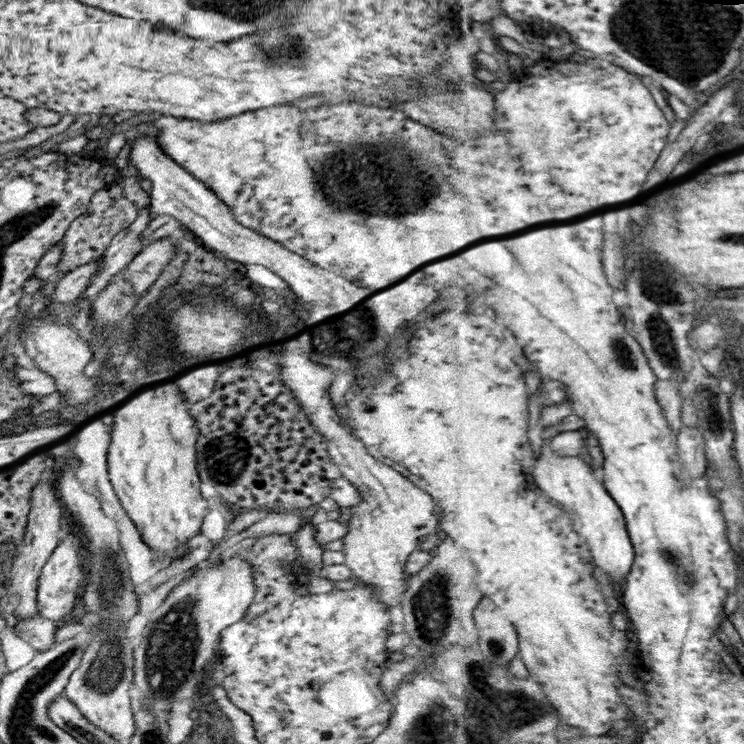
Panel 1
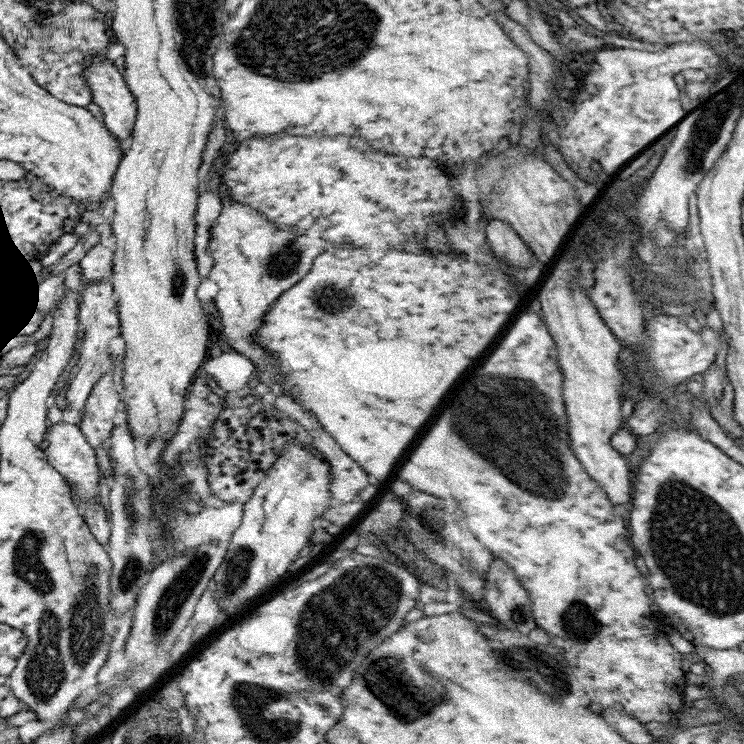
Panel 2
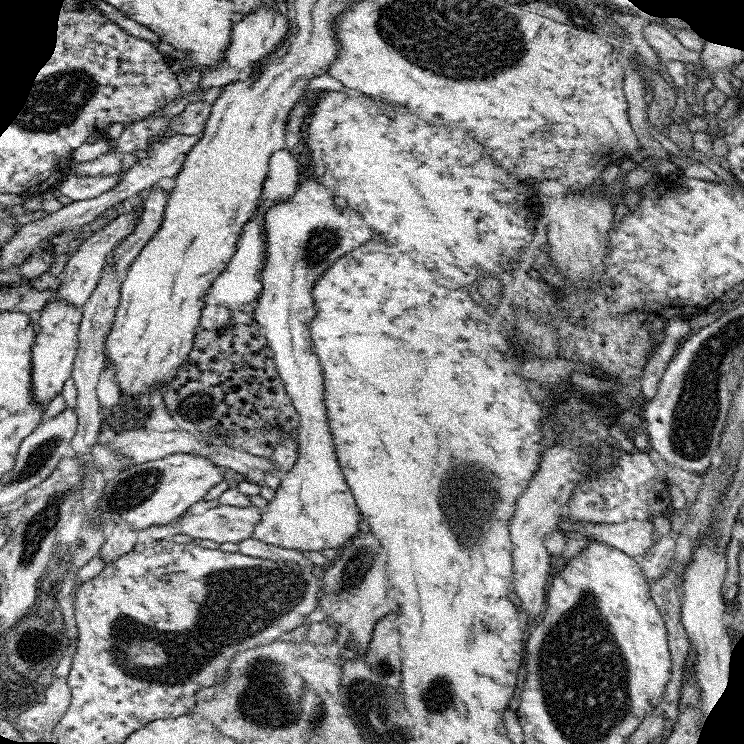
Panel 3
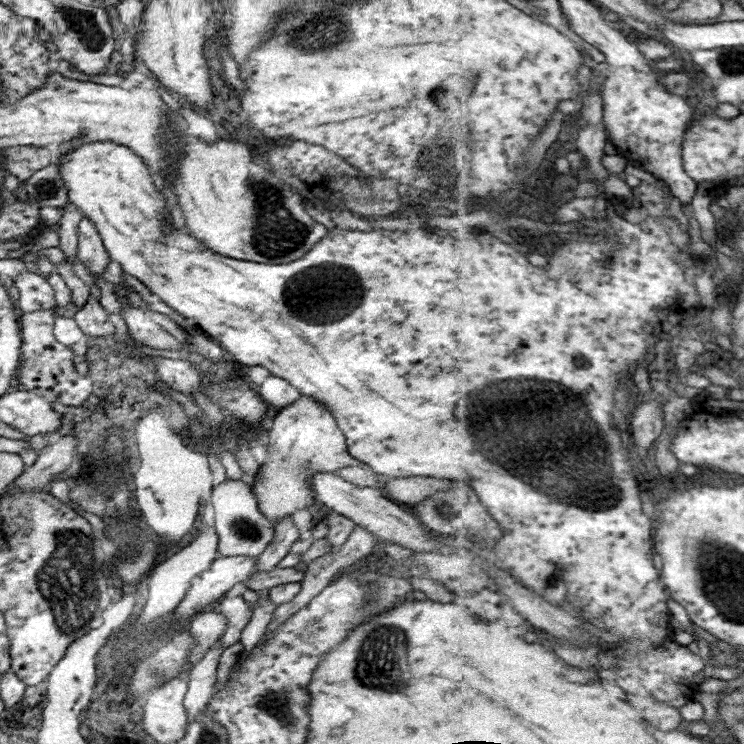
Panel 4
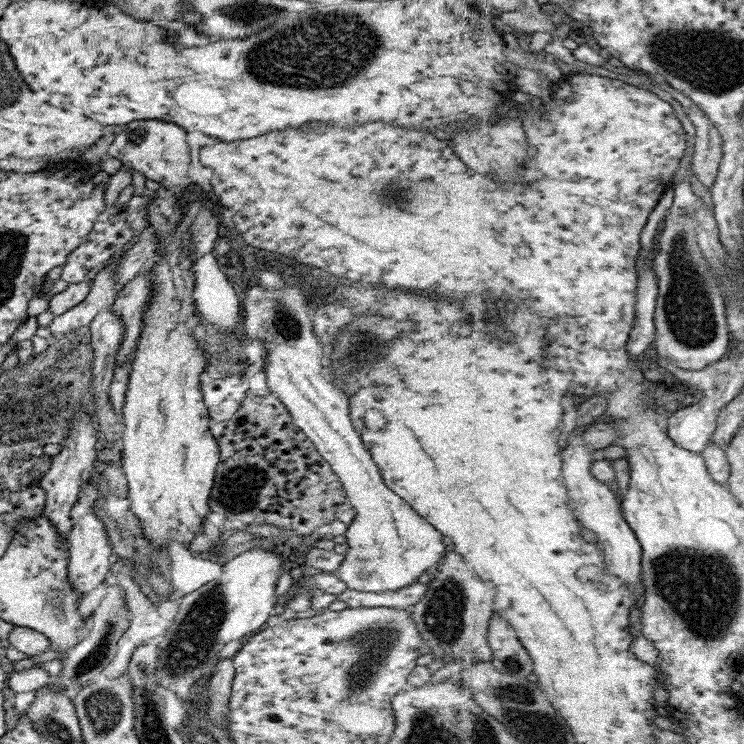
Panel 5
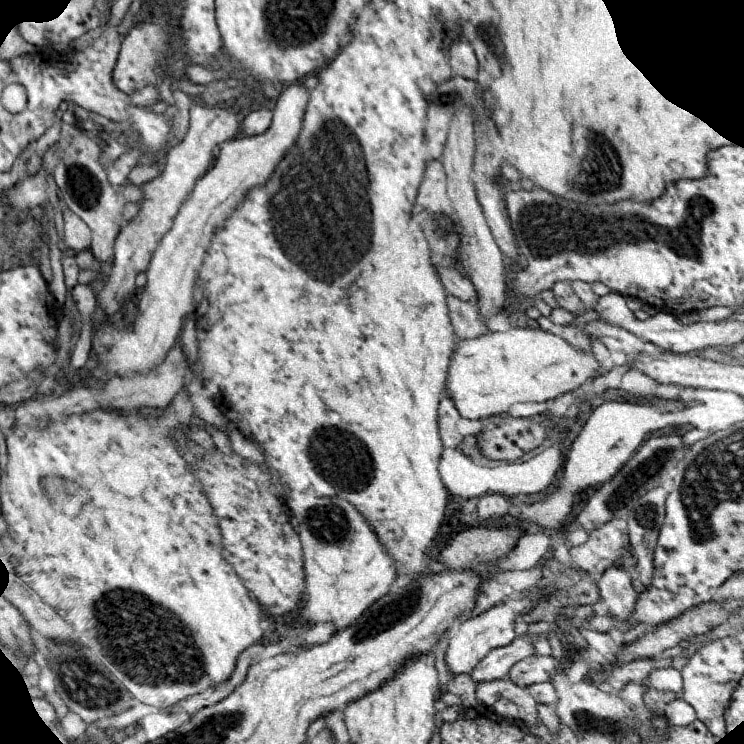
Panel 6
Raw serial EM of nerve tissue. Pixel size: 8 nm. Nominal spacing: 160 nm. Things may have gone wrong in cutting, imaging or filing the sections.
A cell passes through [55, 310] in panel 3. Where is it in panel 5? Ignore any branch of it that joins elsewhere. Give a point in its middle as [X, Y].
[89, 549]

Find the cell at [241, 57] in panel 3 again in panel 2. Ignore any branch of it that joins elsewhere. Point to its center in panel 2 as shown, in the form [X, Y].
[109, 92]

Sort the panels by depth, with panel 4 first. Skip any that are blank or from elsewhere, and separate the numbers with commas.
4, 6, 2, 3, 5, 1

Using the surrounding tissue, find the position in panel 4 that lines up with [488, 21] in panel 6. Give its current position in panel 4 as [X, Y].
[572, 683]

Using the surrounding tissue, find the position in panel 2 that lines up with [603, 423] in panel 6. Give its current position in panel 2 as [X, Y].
[195, 527]

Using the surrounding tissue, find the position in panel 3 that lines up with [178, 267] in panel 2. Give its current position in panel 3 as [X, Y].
[242, 189]

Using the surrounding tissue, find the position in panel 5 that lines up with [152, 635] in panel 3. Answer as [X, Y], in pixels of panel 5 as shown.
[294, 721]

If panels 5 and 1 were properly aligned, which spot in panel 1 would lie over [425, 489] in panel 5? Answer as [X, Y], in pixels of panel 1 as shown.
[411, 462]

